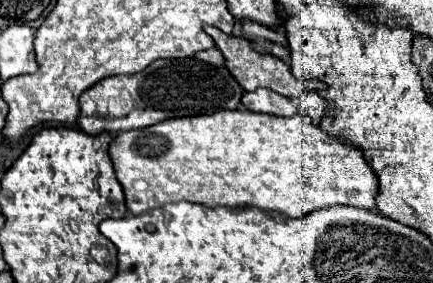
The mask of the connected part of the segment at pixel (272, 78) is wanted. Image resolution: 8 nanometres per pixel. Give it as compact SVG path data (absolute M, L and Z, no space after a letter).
M207 25L207 33L215 39L217 49L223 53L225 57L225 65L231 71L231 75L237 79L237 83L245 89L245 91L255 91L257 87L271 87L273 91L281 93L283 97L299 97L305 91L321 91L325 89L325 85L321 81L299 81L293 71L291 65L287 65L285 61L273 57L271 53L259 53L255 49L255 45L249 39L241 39L235 35L225 35L221 29Z

